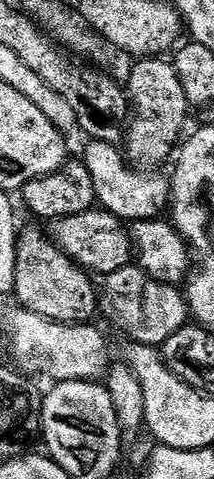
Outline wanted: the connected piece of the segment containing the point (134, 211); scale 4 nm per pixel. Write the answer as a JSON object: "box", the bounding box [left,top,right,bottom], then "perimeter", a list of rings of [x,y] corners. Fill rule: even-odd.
{"box":[81,140,169,220],"perimeter":[[[91,140],[86,144],[87,151],[81,155],[81,161],[93,180],[95,197],[102,209],[108,210],[120,220],[159,218],[162,210],[164,213],[169,202],[169,182],[164,175],[162,178],[159,172],[144,172],[142,169],[132,168],[110,142]]]}

